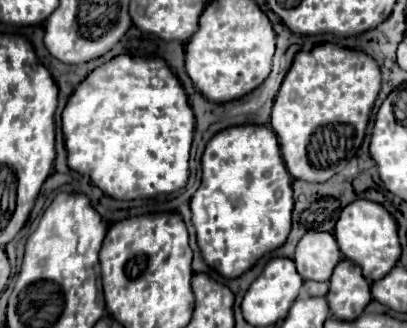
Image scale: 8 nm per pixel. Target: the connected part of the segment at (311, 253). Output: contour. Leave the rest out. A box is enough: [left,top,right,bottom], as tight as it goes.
[296,232,342,282]

